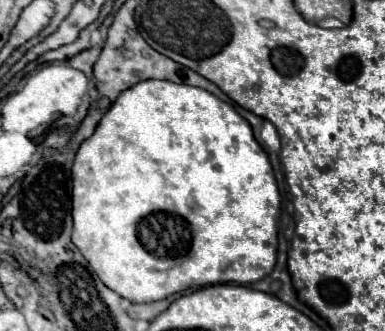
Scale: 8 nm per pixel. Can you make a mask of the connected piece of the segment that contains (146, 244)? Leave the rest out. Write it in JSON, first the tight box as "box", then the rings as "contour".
{"box":[73,80,281,302],"contour":[[[143,80],[125,92],[111,104],[107,114],[97,124],[91,138],[87,138],[75,156],[73,164],[73,244],[87,258],[91,268],[97,272],[101,282],[127,298],[129,302],[155,302],[163,300],[175,292],[187,288],[201,288],[209,284],[251,284],[271,274],[275,266],[277,254],[277,224],[281,212],[281,196],[277,190],[277,182],[273,176],[271,162],[259,142],[253,138],[251,126],[245,118],[237,114],[237,110],[209,94],[203,88],[175,84],[169,80]]]}

